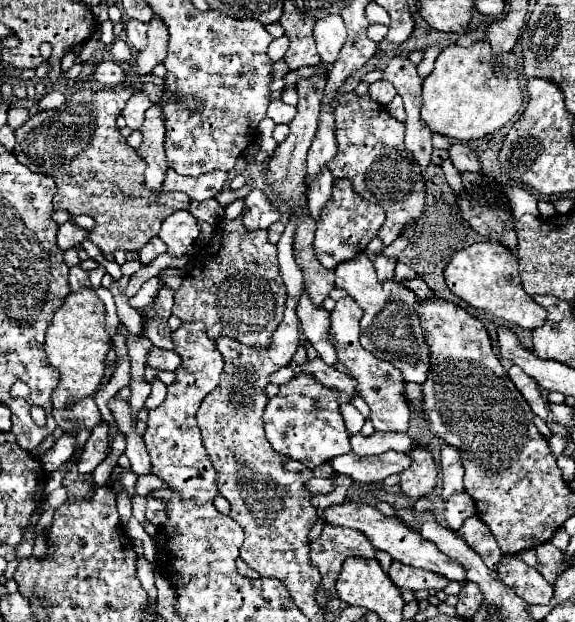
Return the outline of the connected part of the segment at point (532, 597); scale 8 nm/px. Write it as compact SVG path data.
M503 555L497 575L527 603L543 605L553 597L553 587L541 577L541 573L521 561L517 555Z

